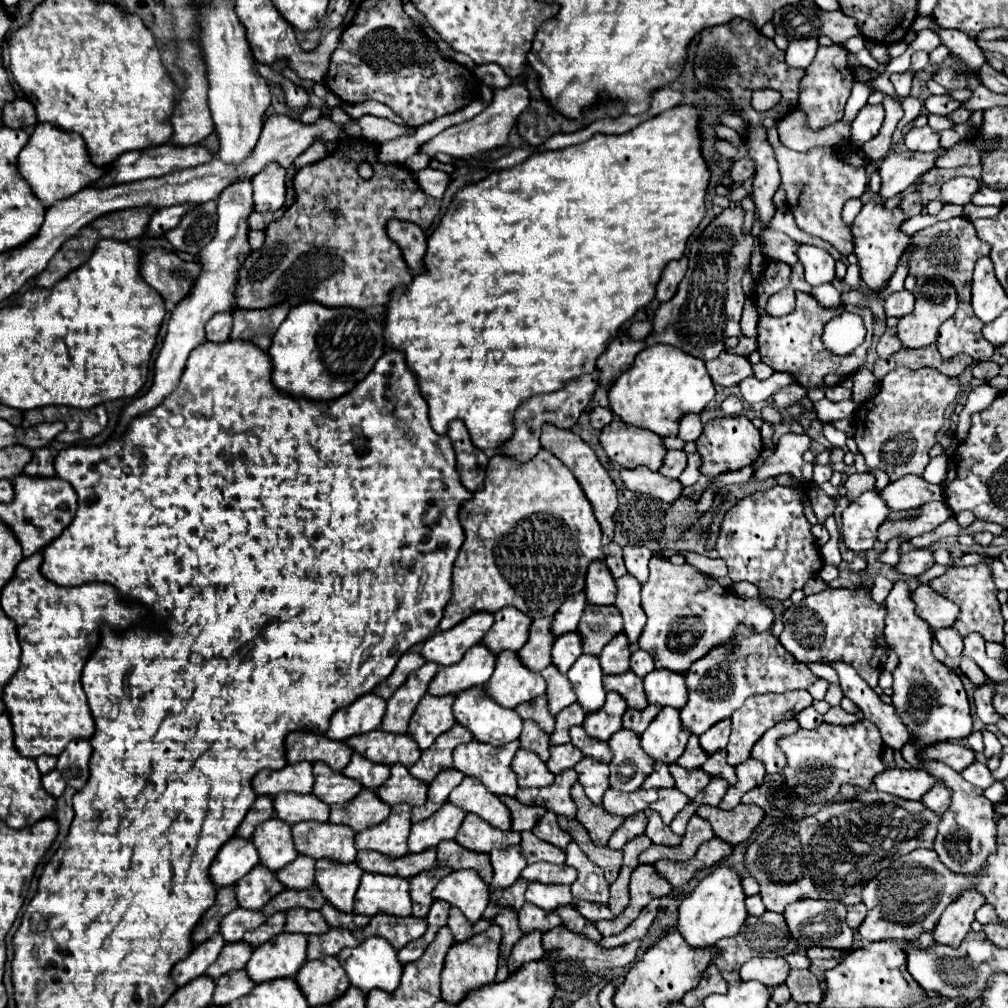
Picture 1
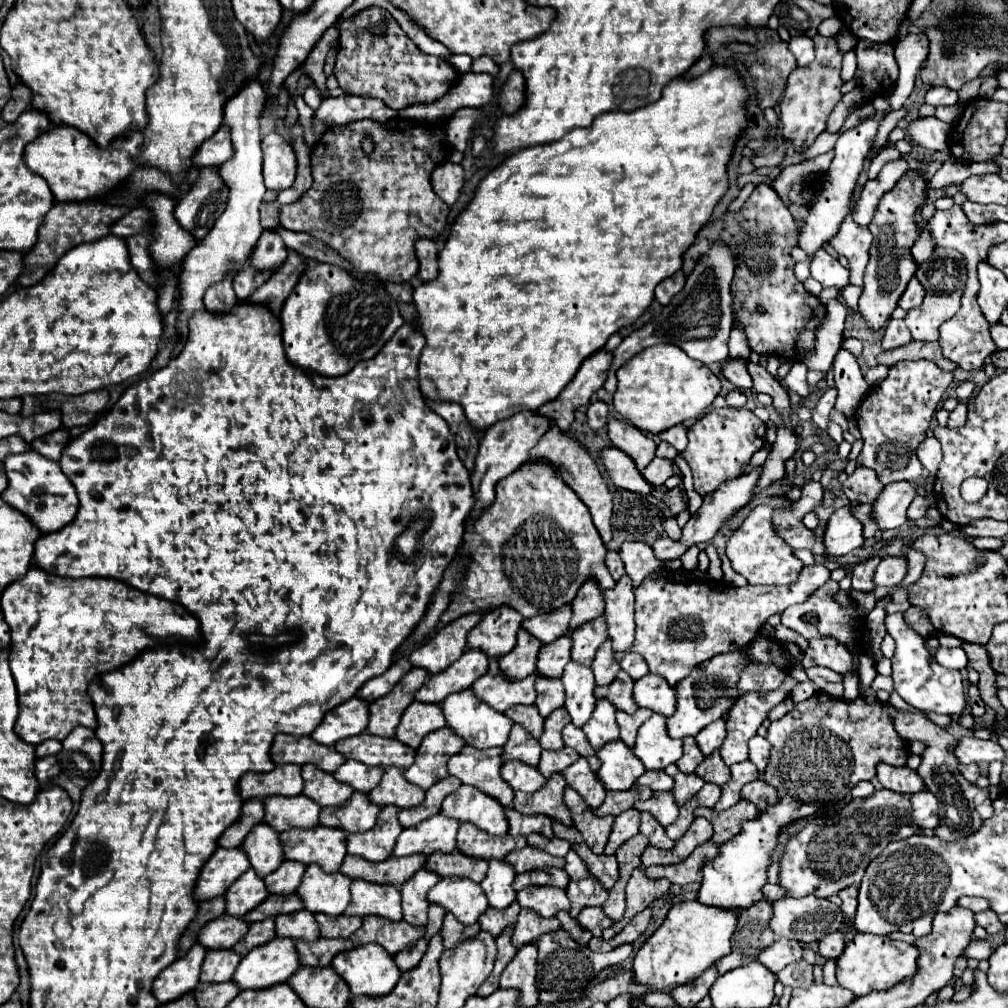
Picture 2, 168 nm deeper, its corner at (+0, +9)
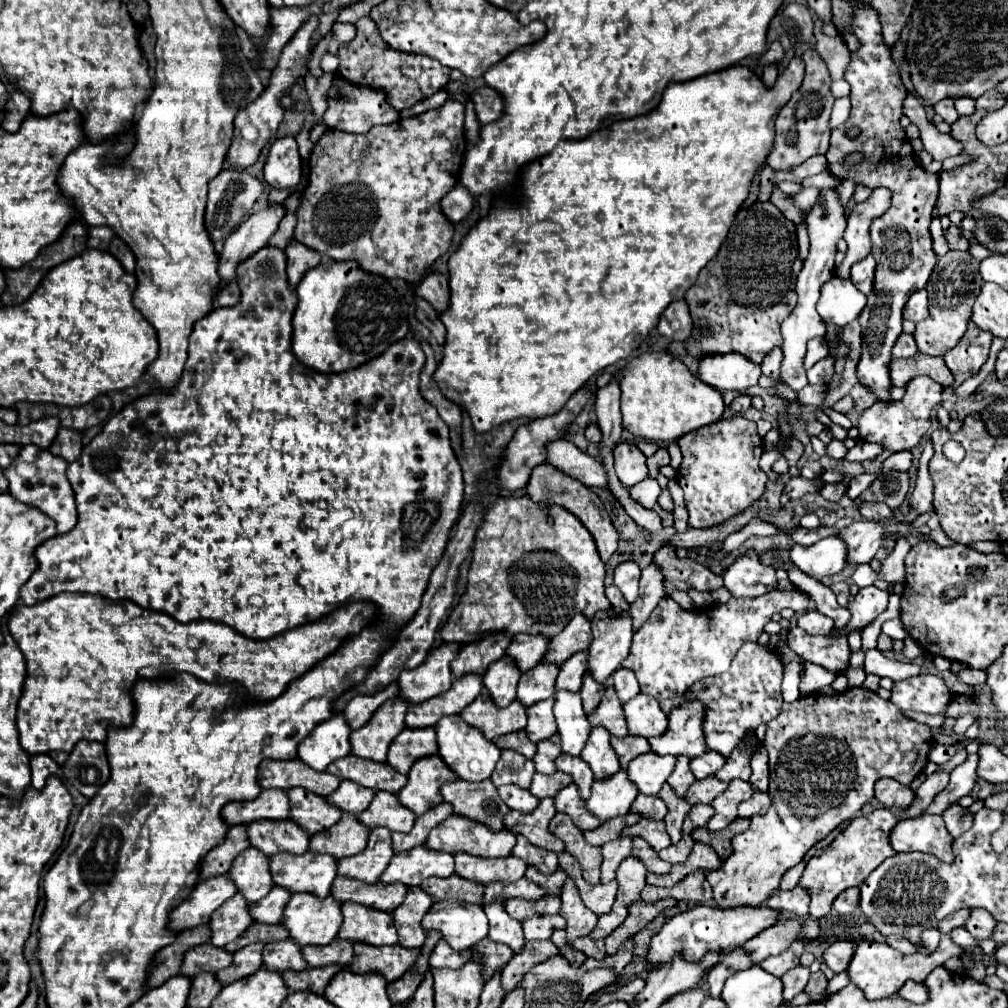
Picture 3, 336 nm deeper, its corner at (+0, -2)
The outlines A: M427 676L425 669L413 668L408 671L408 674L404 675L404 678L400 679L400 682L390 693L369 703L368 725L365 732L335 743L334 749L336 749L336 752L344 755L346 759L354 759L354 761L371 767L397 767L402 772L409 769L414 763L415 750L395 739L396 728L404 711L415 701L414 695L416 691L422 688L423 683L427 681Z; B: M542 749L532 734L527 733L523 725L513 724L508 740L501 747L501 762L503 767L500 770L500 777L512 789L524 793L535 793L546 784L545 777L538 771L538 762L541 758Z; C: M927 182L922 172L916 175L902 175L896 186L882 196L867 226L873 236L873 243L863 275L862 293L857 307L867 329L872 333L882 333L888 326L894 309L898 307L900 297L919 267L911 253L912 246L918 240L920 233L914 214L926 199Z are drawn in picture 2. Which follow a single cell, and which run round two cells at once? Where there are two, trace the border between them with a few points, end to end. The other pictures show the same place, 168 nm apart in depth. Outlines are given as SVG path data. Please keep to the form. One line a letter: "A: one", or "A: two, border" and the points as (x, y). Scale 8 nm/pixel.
A: two, border (365, 732), (380, 736), (394, 738)
B: two, border (503, 764), (508, 760), (519, 760), (536, 767)
C: one

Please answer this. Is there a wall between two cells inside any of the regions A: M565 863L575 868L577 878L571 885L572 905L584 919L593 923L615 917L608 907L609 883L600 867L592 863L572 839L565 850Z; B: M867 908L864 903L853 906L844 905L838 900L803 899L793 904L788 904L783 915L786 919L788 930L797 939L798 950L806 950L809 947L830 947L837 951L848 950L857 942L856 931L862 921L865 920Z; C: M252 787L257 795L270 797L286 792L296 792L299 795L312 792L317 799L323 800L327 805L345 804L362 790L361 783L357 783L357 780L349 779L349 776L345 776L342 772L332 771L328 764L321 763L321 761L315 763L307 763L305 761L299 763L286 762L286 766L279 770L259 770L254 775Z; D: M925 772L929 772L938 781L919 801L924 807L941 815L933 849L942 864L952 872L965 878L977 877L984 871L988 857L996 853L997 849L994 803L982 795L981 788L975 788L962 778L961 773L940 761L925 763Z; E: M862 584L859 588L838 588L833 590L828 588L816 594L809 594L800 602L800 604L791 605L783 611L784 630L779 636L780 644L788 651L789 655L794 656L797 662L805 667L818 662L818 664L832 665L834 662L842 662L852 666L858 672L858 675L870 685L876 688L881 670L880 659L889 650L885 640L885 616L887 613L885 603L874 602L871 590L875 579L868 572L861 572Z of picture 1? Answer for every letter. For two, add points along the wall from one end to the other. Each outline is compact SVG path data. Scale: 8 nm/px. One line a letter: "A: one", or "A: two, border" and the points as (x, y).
A: two, border (606, 903), (592, 902), (585, 899), (573, 905)
B: two, border (847, 907), (845, 920), (855, 932)
C: two, border (313, 763), (312, 777), (312, 791)
D: two, border (938, 782), (940, 781), (949, 791), (948, 807), (942, 815)
E: one

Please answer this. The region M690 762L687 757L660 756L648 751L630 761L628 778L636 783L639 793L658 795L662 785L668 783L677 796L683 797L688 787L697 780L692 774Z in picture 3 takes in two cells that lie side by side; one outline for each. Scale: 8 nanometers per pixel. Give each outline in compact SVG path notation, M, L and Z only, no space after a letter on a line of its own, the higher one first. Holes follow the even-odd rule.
M648 751L632 759L627 767L628 778L636 783L639 793L658 795L662 785L676 767L676 757L672 755L660 756Z
M683 756L676 757L676 761L674 772L672 772L672 775L668 778L667 783L676 791L677 796L683 797L686 795L688 787L691 786L697 778L692 774L690 758Z

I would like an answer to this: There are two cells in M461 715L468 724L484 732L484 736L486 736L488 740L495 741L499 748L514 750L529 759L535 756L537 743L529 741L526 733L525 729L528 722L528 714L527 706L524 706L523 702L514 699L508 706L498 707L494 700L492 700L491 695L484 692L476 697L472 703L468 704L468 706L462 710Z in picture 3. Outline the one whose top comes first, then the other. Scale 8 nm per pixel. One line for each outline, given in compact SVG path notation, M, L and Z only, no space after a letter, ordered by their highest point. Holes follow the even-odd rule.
M487 692L468 704L461 715L492 741L503 734L526 729L528 722L527 706L523 702L514 699L508 706L498 707Z
M525 729L496 737L495 743L501 749L514 750L529 759L532 759L537 751L537 743L529 741Z

